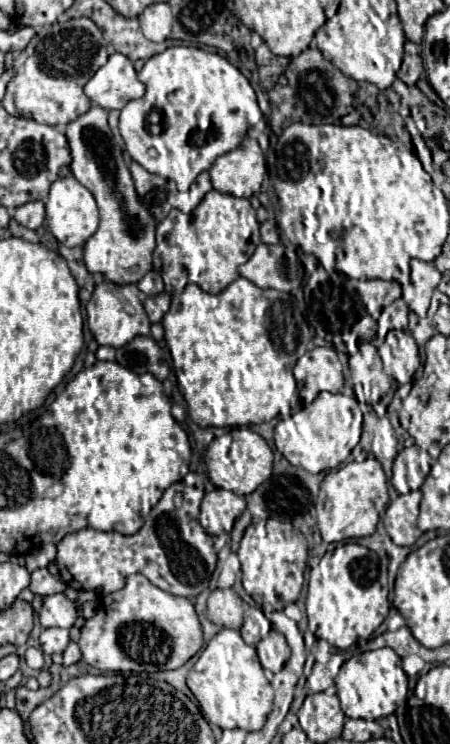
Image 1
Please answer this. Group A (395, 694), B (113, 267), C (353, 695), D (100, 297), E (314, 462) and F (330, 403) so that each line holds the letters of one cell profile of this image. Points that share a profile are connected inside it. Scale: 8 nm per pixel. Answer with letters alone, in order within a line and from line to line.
A C
B
D
E F

